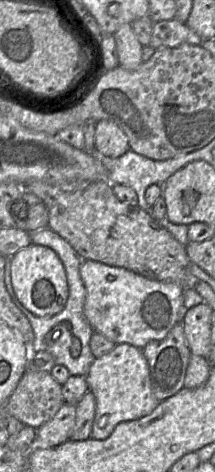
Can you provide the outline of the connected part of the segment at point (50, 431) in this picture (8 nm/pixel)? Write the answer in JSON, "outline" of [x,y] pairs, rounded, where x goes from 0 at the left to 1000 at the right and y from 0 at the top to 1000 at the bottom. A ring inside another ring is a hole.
{"outline":[[[298,854],[237,890],[172,907],[158,949],[223,951],[307,936],[349,892],[353,858]]]}

